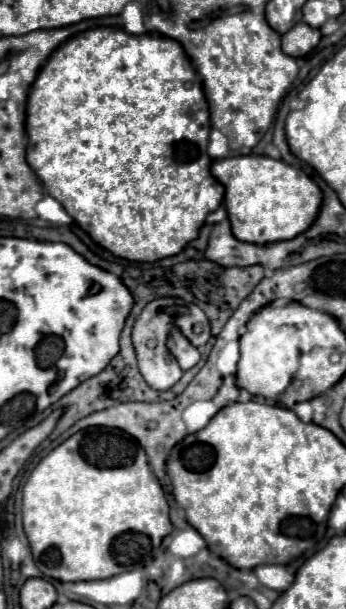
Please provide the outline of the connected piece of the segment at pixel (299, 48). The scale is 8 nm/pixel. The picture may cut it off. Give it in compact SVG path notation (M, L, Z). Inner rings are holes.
M299 22L289 32L281 36L281 48L287 56L299 58L309 54L321 40L321 32L317 28L309 28L309 24Z

